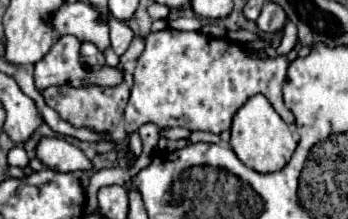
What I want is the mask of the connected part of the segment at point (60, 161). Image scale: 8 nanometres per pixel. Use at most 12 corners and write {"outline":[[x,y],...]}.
{"outline":[[42,138],[36,154],[50,170],[92,168],[64,138]]}

